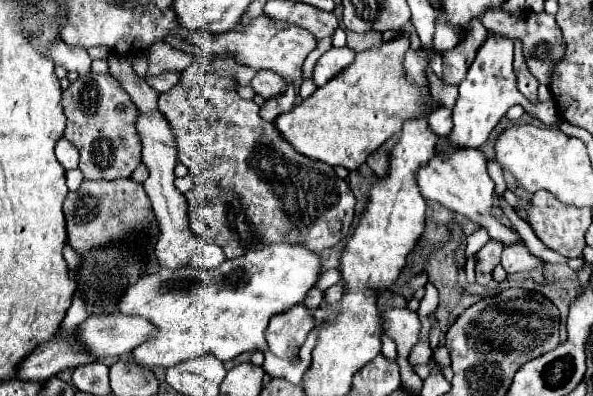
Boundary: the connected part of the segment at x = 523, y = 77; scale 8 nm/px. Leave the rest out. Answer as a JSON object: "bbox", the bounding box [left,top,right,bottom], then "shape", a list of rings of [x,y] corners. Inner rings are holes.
{"bbox":[515,42,539,104],"shape":[[[515,42],[515,74],[517,74],[517,84],[519,84],[519,92],[533,104],[537,104],[537,88],[539,82],[535,80],[535,76],[529,72],[525,58],[523,58],[523,50],[521,50],[521,42]]]}

